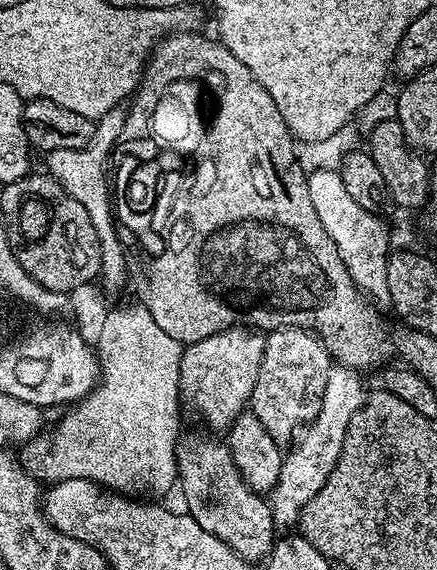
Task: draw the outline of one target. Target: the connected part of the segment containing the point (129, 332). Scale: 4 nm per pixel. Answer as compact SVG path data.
M95 283L78 286L70 293L70 315L82 338L94 345L100 361L100 379L92 393L84 397L60 420L52 433L41 434L19 449L20 467L38 482L55 482L82 478L92 480L120 494L153 492L160 498L163 492L173 491L178 480L176 446L182 435L180 429L180 359L184 348L150 314L143 303L128 304L108 312L105 297Z

